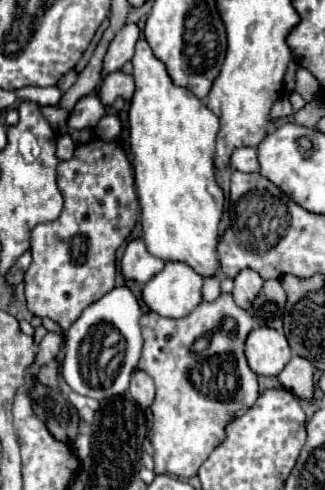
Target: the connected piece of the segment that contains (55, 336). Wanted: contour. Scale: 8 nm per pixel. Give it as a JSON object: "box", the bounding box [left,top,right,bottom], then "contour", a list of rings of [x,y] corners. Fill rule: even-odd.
{"box":[38,331,64,361],"contour":[[[48,331],[44,335],[44,339],[40,341],[38,349],[50,349],[50,361],[54,359],[54,355],[58,355],[60,351],[60,345],[64,343],[64,335],[62,333],[54,333],[54,331]]]}

